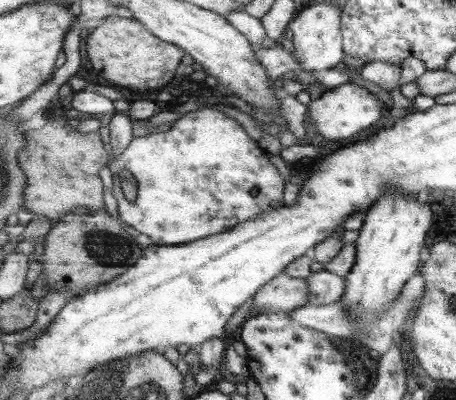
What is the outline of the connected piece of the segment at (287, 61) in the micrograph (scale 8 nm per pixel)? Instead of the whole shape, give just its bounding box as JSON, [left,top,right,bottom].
[255,44,317,89]

